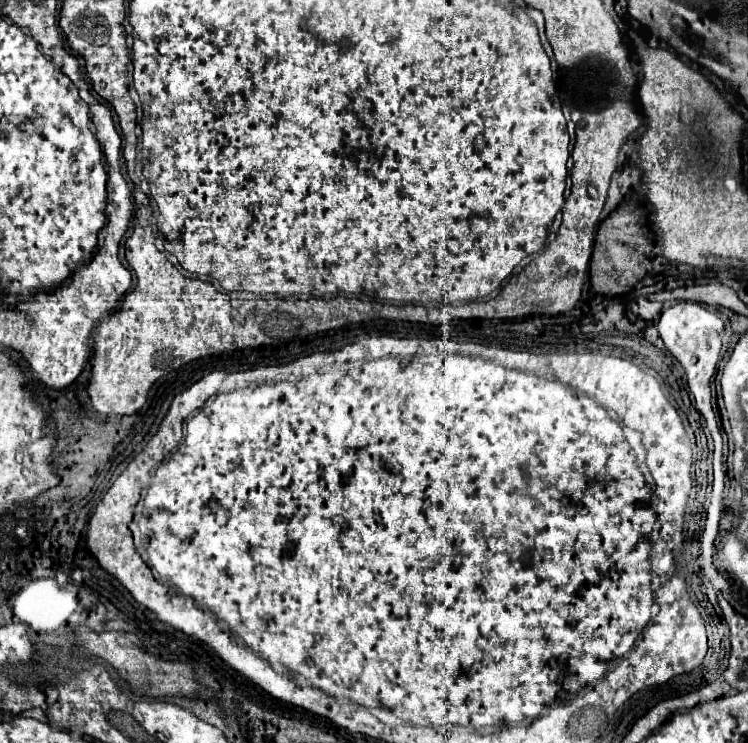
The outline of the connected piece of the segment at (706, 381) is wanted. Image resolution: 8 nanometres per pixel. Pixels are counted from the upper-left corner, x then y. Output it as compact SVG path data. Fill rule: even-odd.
M678 302L678 304L670 306L670 308L666 308L666 310L662 312L662 316L660 316L660 322L658 322L658 334L660 334L662 342L664 342L664 346L670 350L670 354L684 366L684 372L687 376L687 385L695 399L696 408L700 414L702 414L707 428L712 432L714 442L714 480L712 482L711 503L706 511L707 517L710 517L710 519L718 518L723 512L723 491L726 479L722 459L722 432L718 427L716 414L712 408L712 388L710 388L710 380L712 380L714 368L716 368L716 364L718 364L718 358L720 358L722 332L724 332L724 320L722 320L716 312L710 312L710 310L706 310L702 304L694 304L694 302ZM711 515L715 515L715 517L713 516L713 518L711 518Z

